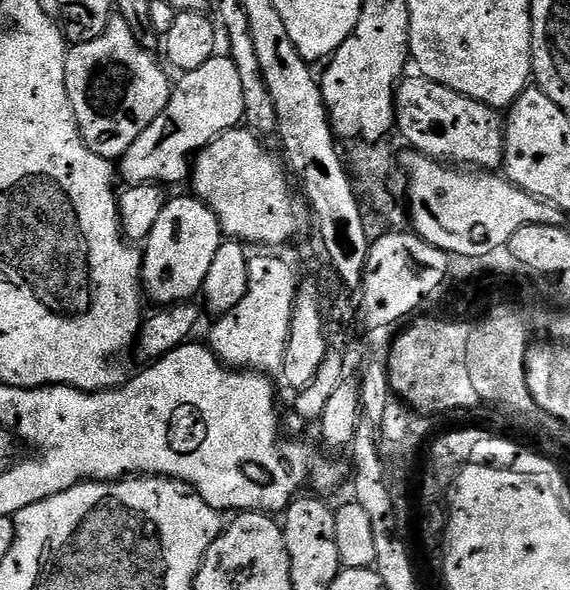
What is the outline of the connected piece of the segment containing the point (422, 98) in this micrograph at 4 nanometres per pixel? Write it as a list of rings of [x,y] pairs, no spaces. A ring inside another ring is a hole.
[[[421,74],[413,75],[399,80],[394,89],[396,132],[410,143],[409,147],[447,166],[501,169],[506,145],[503,117],[486,104],[440,86],[440,82],[432,82]]]

